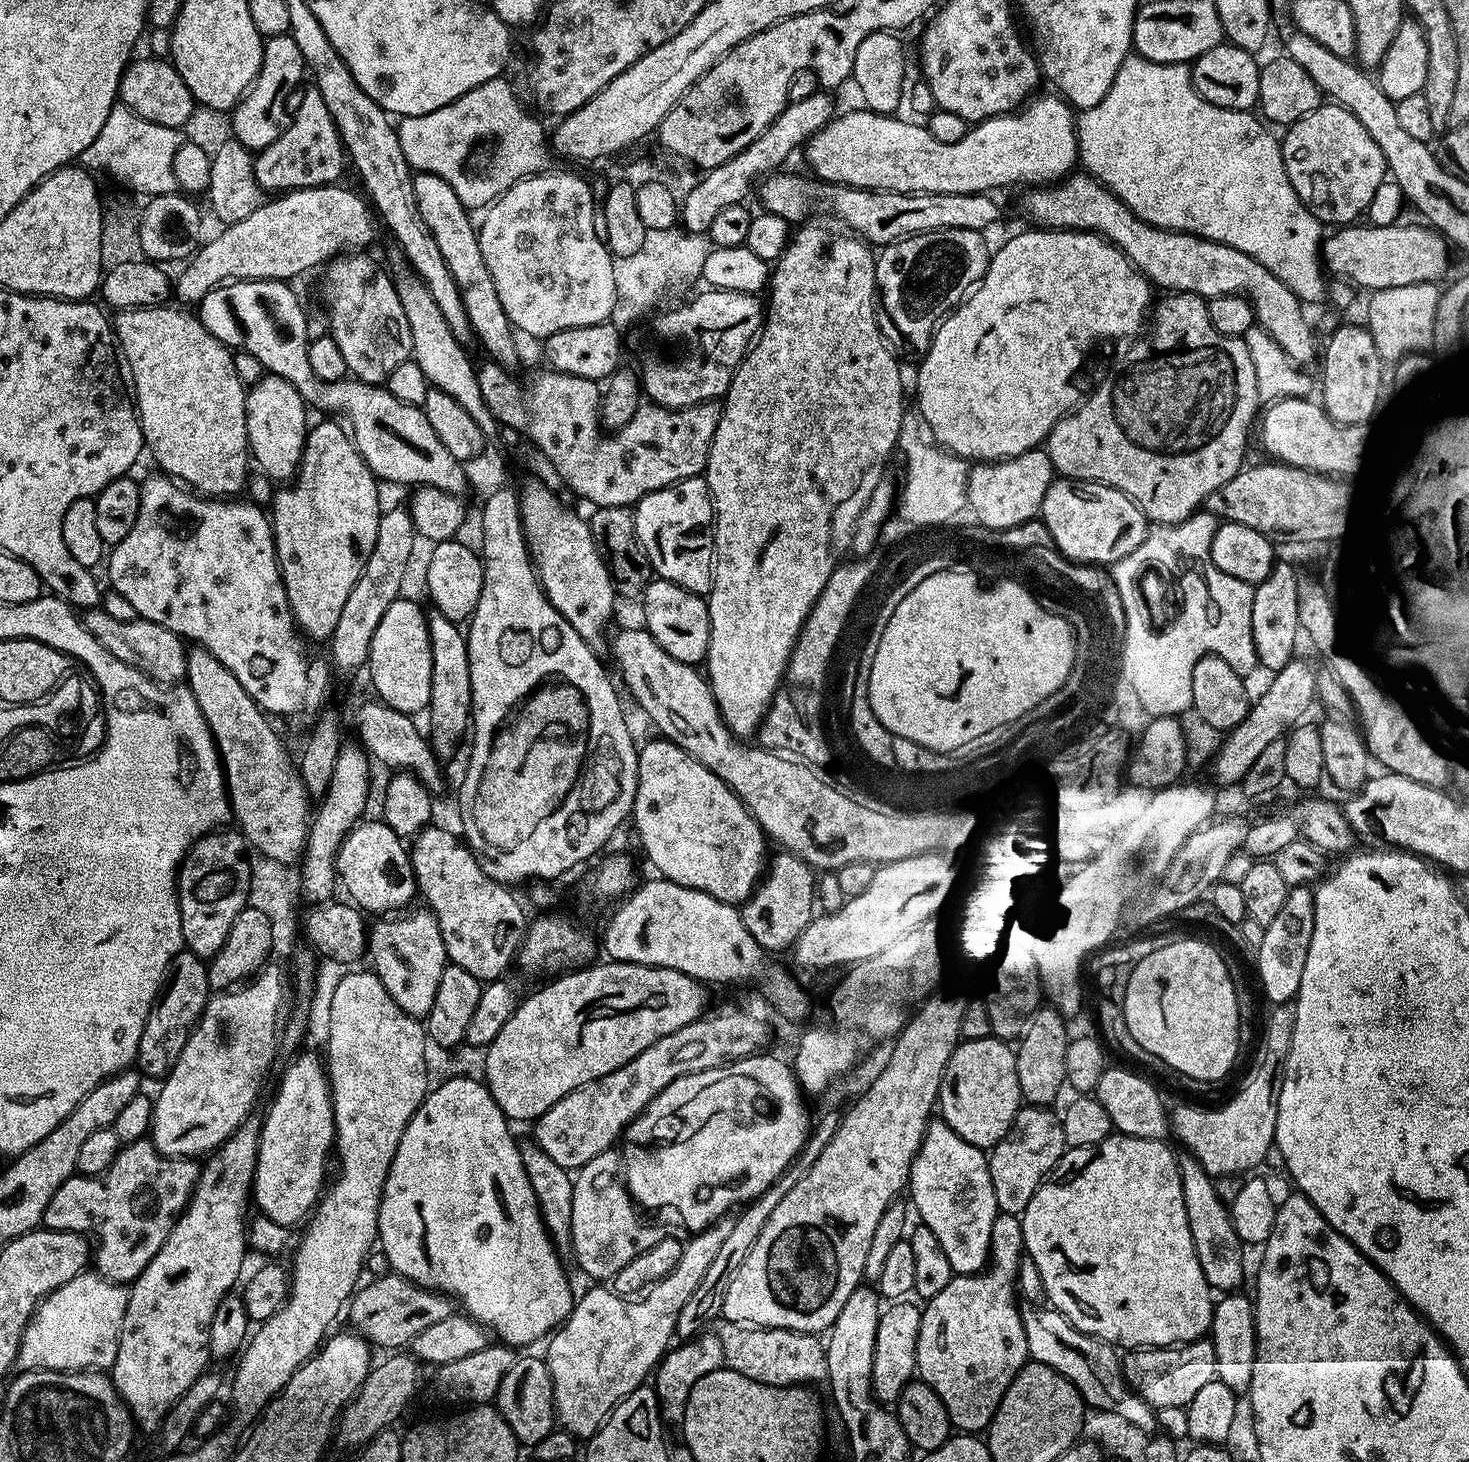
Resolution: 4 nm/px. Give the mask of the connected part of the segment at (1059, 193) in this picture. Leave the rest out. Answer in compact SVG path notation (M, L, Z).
M1069 174L1063 180L1047 186L1036 186L1031 189L1028 196L1028 216L1037 220L1039 227L1044 230L1071 230L1073 232L1096 232L1099 236L1110 241L1122 254L1128 256L1130 263L1140 271L1157 289L1168 288L1169 293L1193 292L1196 296L1211 298L1213 296L1247 296L1248 303L1252 306L1252 315L1255 323L1282 350L1292 359L1297 366L1308 366L1312 358L1315 359L1314 346L1316 338L1312 328L1304 317L1305 305L1294 293L1288 289L1266 266L1259 264L1250 254L1242 254L1242 250L1234 250L1234 246L1226 246L1222 242L1203 240L1193 232L1177 232L1170 228L1156 228L1145 220L1140 220L1127 206L1112 193L1109 188L1099 184L1094 177L1087 174Z

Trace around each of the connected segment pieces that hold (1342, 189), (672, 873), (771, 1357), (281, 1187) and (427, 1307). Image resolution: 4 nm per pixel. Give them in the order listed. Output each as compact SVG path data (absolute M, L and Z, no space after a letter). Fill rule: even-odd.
M1321 103L1310 114L1287 125L1280 149L1298 198L1325 225L1347 226L1367 213L1378 184L1386 179L1386 165L1378 142L1370 138L1366 126L1341 104Z
M655 738L648 745L639 749L636 761L638 762L638 774L636 775L636 797L632 803L630 813L631 819L636 819L636 832L640 835L640 844L644 847L644 852L648 855L648 860L657 868L659 875L666 880L673 880L675 884L681 884L687 888L694 890L702 890L706 894L710 894L714 898L718 898L727 904L743 905L744 901L756 891L761 879L762 873L766 868L766 856L764 860L764 843L766 837L760 823L753 818L748 807L736 797L735 792L724 783L722 778L718 778L718 774L714 774L706 766L702 766L702 762L698 762L691 756L689 752L684 752L677 746L674 741L663 738Z
M724 1320L721 1325L718 1335L725 1365L738 1374L746 1374L754 1378L754 1382L779 1388L812 1386L815 1380L827 1381L826 1348L819 1335L785 1328L757 1328L729 1320Z
M304 1052L288 1069L284 1072L284 1077L280 1080L280 1085L276 1088L276 1097L272 1100L272 1105L268 1108L268 1113L262 1116L260 1126L260 1149L258 1150L258 1158L256 1159L256 1174L254 1177L254 1204L260 1207L259 1211L267 1216L269 1220L296 1226L300 1219L303 1221L315 1209L322 1193L325 1191L326 1183L324 1184L324 1171L328 1168L328 1155L331 1157L334 1152L336 1143L336 1123L334 1122L334 1110L332 1109L332 1089L328 1082L328 1074L326 1064L323 1059L320 1060L312 1052Z
M387 1275L381 1280L372 1280L369 1284L361 1283L346 1304L346 1317L352 1323L349 1324L351 1331L364 1337L369 1345L377 1349L388 1348L384 1350L407 1349L412 1340L422 1334L422 1330L442 1322L442 1318L453 1316L454 1304L449 1297L418 1286L405 1276Z

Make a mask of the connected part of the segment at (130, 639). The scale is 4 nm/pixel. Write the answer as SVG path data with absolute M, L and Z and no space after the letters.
M103 606L87 609L83 613L82 623L85 630L94 634L94 638L98 638L103 648L114 654L114 658L144 673L149 680L155 680L157 684L165 686L176 686L185 679L188 648L182 637L174 634L174 630L166 630L166 626L158 626L158 622L139 618L122 622L106 614Z

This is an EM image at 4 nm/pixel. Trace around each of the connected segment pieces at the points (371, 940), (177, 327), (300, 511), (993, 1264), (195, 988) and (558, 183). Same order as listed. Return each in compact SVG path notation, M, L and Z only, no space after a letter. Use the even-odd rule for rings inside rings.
M419 907L377 919L380 921L368 928L366 956L372 959L371 971L376 973L382 986L386 986L386 994L398 1002L400 1009L411 1016L427 1018L438 995L438 978L442 978L442 970L450 961L438 918L434 918L428 907Z
M180 306L168 307L130 308L117 311L116 320L114 316L114 336L130 377L147 451L152 451L161 473L183 482L189 489L208 498L235 497L245 491L249 481L250 453L246 434L248 393L238 378L238 370L234 370L233 349L218 342L218 338L206 330L199 315L192 313L191 316L188 313L191 311Z
M324 418L321 424L313 423L308 430L308 437L304 443L304 453L300 459L300 466L296 470L294 479L287 486L275 493L270 505L270 519L272 521L272 537L276 543L276 560L280 564L280 577L284 583L286 590L286 598L290 602L290 610L292 616L296 619L296 627L309 641L322 640L328 642L334 634L334 628L338 623L338 618L341 617L341 611L345 607L346 598L349 597L351 590L354 589L355 583L358 582L359 576L363 572L363 568L367 564L367 559L370 558L371 551L374 550L375 539L378 536L378 524L382 515L382 507L380 508L380 492L378 481L373 476L371 470L366 466L366 462L360 456L360 451L353 444L351 435L346 431L343 423L335 424L335 419Z
M1000 1212L994 1218L994 1230L992 1231L992 1251L990 1253L990 1263L983 1270L974 1276L958 1276L953 1275L952 1280L938 1295L929 1299L923 1305L920 1313L920 1333L918 1334L918 1350L916 1351L916 1371L919 1379L925 1384L929 1384L934 1390L934 1394L938 1394L938 1398L942 1398L942 1402L946 1406L946 1414L948 1415L948 1423L953 1429L959 1430L964 1434L980 1434L987 1429L992 1423L996 1408L1002 1402L1002 1398L1006 1394L1006 1390L1010 1386L1010 1382L1014 1382L1014 1378L1024 1369L1024 1365L1029 1363L1030 1357L1028 1347L1026 1346L1026 1334L1024 1333L1024 1324L1020 1320L1021 1309L1016 1308L1016 1300L1018 1301L1018 1289L1016 1286L1016 1271L1020 1265L1021 1256L1025 1255L1024 1250L1024 1225L1020 1216L1011 1216L1005 1212Z
M182 950L166 970L160 993L156 995L156 1001L152 1004L146 1026L142 1030L142 1038L138 1042L134 1064L145 1077L163 1078L172 1071L172 1067L178 1062L178 1054L182 1054L182 1046L186 1046L188 1036L204 1013L209 999L207 963L194 953Z
M552 172L539 176L528 176L525 180L519 180L510 190L506 190L483 213L484 221L479 221L478 231L482 254L486 258L486 266L490 266L490 278L494 278L494 290L498 290L498 298L502 302L502 310L506 310L506 318L512 323L517 333L525 332L528 336L540 336L546 338L550 334L558 334L558 330L570 330L578 326L594 326L605 323L611 317L616 301L614 290L614 257L608 250L608 245L600 241L594 234L594 214L598 209L592 201L592 188L580 176L572 172Z

